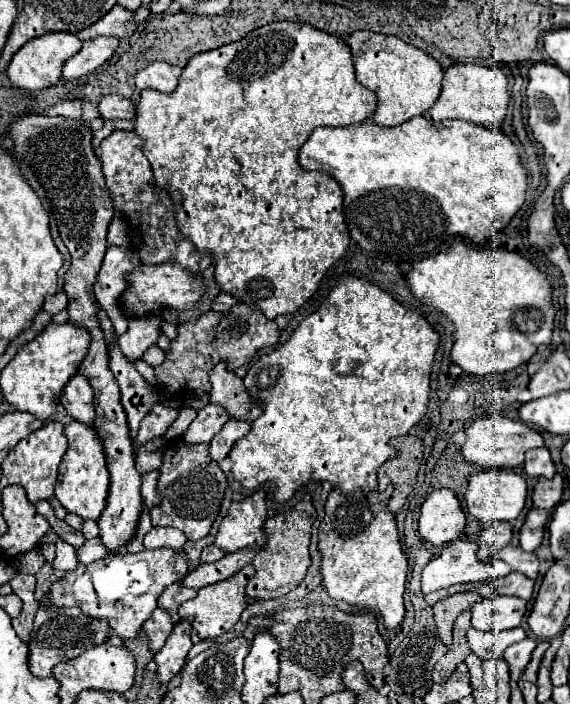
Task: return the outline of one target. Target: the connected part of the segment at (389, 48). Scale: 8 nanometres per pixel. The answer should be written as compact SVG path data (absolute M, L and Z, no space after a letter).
M353 32L347 38L347 44L353 54L355 62L355 76L357 80L377 94L379 106L373 114L373 122L379 126L399 126L413 116L425 114L427 108L435 104L441 92L443 68L441 64L397 36L385 34L371 34L371 32Z

